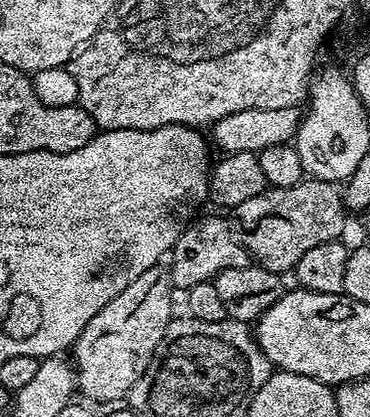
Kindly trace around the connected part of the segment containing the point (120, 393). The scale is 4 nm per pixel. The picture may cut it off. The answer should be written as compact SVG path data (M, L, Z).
M157 266L138 274L118 298L110 298L77 338L70 349L70 360L78 373L78 392L92 400L120 400L152 367L158 346L174 319L172 313L174 285L169 269Z

